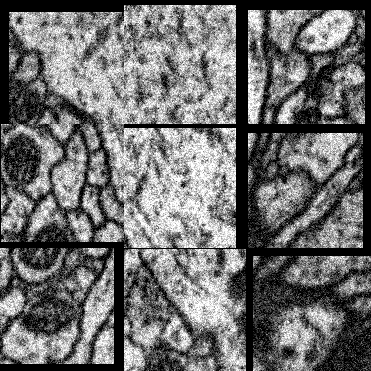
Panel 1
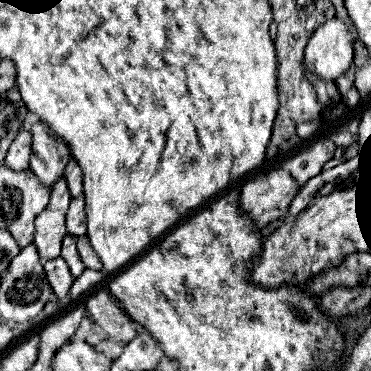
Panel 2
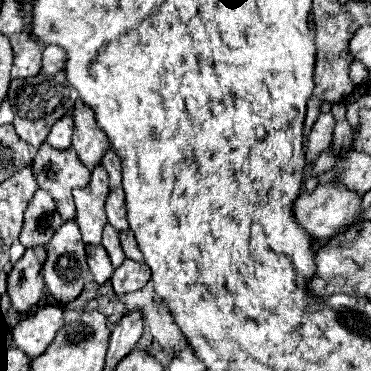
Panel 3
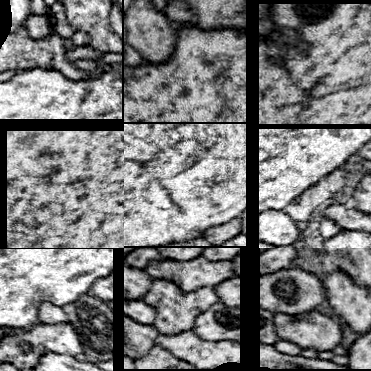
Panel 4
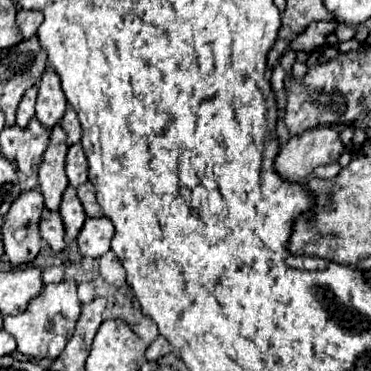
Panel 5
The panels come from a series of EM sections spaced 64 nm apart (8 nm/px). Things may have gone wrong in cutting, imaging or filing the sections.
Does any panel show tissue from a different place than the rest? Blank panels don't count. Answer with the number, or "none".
none

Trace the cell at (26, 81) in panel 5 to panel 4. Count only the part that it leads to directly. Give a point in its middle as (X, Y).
(106, 334)

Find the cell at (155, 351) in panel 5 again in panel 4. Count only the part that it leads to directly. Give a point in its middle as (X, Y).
(368, 151)

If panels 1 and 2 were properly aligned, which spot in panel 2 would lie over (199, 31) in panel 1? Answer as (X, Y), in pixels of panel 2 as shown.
(208, 70)

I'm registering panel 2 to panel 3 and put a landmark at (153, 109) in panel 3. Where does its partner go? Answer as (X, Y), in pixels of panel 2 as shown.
(110, 121)

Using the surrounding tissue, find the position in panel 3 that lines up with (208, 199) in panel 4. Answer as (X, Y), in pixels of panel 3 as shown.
(164, 234)

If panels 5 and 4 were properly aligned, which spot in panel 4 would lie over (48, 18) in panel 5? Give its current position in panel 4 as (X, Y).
(41, 293)

